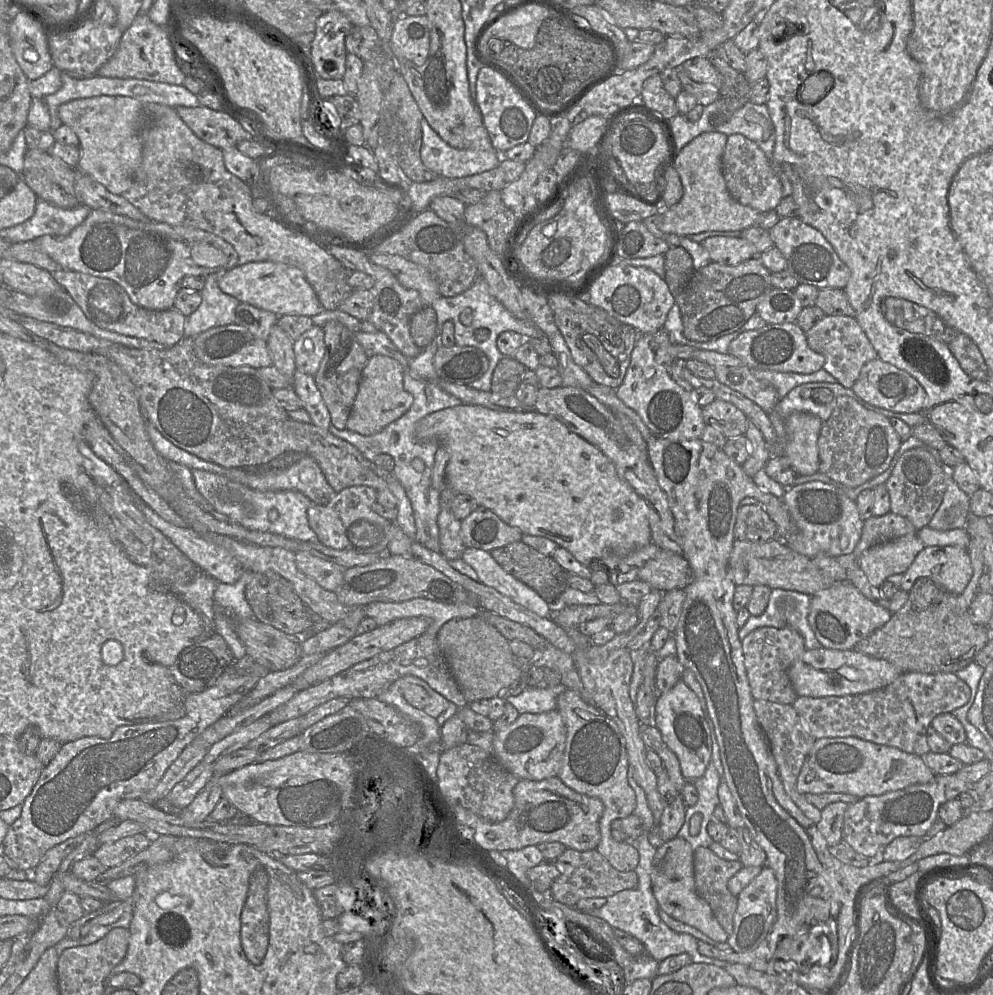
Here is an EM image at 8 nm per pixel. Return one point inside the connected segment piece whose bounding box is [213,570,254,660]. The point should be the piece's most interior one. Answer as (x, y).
(230, 604)

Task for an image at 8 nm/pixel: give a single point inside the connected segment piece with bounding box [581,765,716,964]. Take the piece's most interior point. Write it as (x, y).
(635, 911)

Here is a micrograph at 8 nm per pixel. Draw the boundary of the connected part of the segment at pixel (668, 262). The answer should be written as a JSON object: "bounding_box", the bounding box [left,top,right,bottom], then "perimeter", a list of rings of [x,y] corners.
{"bounding_box":[664,246,694,295],"perimeter":[[[681,246],[670,247],[664,254],[665,281],[673,295],[679,293],[694,273],[692,257]]]}

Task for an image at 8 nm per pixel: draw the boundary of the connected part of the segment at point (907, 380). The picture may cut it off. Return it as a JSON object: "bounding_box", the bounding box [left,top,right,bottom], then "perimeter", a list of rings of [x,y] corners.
{"bounding_box":[852,357,926,413],"perimeter":[[[878,357],[863,366],[852,390],[871,405],[900,413],[920,412],[926,401],[924,388],[912,375]]]}

